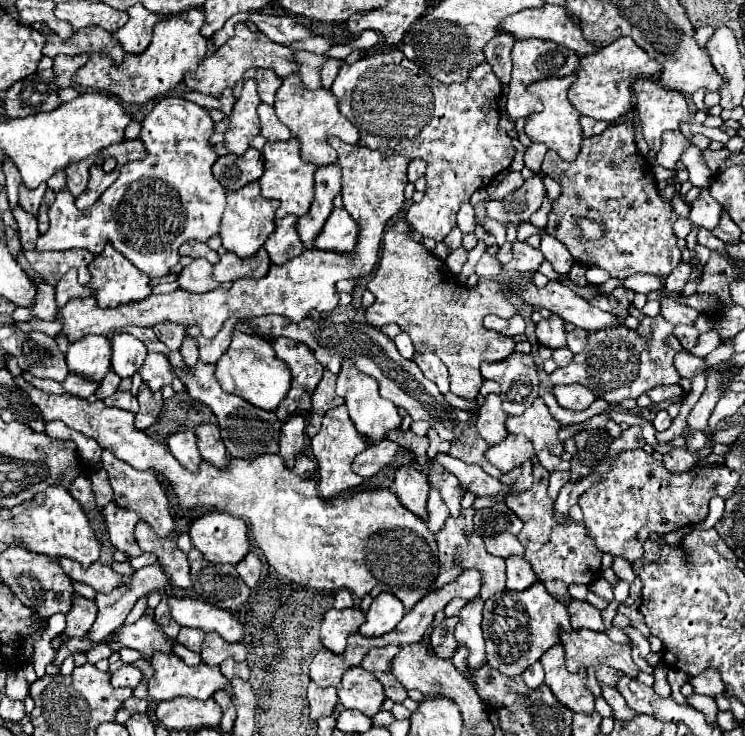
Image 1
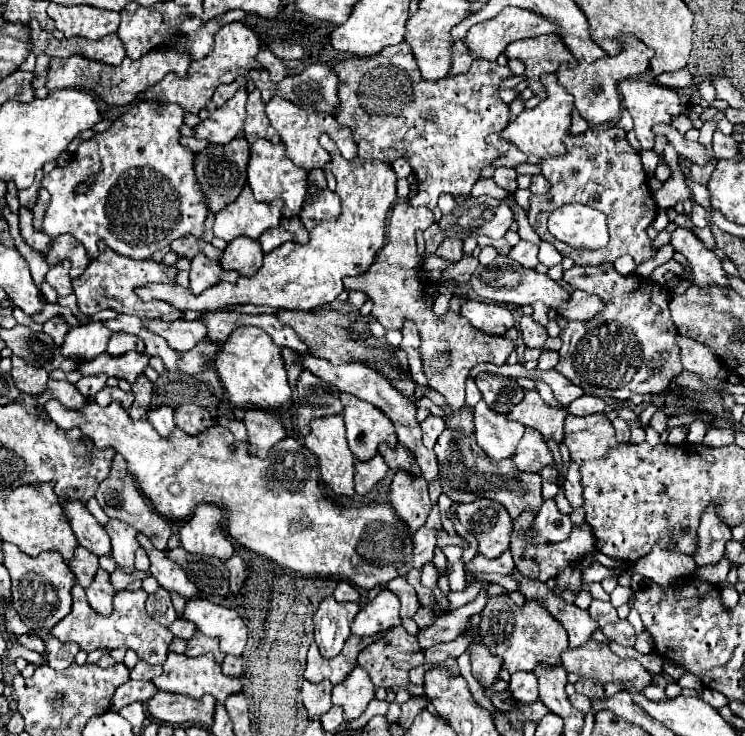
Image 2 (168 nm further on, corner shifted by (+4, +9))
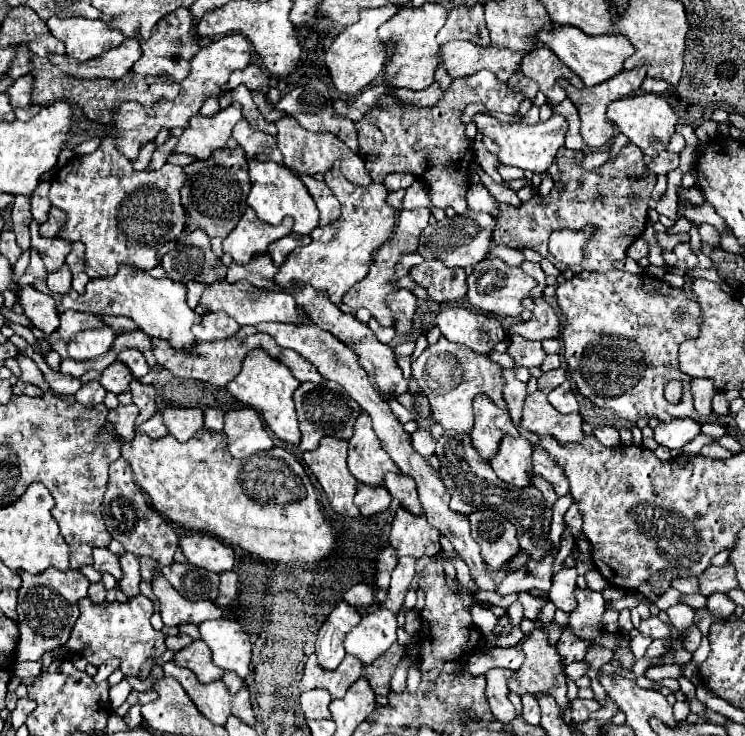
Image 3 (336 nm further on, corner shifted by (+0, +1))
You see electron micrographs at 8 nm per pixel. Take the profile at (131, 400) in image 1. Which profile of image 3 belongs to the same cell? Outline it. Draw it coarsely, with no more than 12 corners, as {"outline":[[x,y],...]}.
{"outline":[[119,405],[109,411],[107,421],[123,439],[135,435],[135,417],[139,409]]}

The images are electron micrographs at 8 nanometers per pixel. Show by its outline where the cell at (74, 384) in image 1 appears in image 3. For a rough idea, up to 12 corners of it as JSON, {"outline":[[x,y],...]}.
{"outline":[[115,361],[101,373],[107,391],[119,395],[129,389],[131,369]]}

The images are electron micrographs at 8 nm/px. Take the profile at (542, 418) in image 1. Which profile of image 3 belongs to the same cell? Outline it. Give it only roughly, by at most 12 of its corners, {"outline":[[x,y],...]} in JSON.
{"outline":[[547,395],[525,397],[521,425],[559,443],[583,439],[581,415],[555,413]]}

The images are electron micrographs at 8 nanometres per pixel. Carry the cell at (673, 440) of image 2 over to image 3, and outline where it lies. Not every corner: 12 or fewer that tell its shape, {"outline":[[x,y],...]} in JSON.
{"outline":[[719,421],[701,425],[701,433],[709,437],[725,435],[725,427]]}

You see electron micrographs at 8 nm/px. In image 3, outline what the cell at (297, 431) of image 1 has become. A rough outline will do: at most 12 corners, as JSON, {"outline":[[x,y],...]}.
{"outline":[[251,407],[227,411],[229,451],[245,459],[273,439]]}

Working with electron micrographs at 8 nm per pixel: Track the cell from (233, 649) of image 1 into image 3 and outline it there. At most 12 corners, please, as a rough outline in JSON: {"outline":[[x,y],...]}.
{"outline":[[201,639],[193,641],[173,659],[191,669],[199,681],[223,675],[211,661],[211,649]]}

